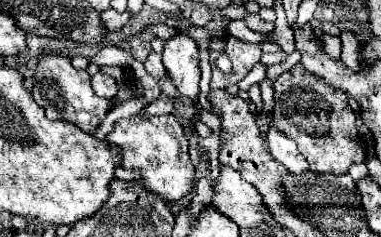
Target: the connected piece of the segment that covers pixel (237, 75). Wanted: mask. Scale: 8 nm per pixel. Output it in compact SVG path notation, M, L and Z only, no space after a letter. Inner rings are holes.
M230 36L228 44L226 44L226 54L232 60L232 70L228 74L220 72L214 64L218 58L218 52L210 52L210 66L212 66L210 88L226 88L230 84L238 84L266 52L280 52L280 46L276 42L250 44L236 36Z

